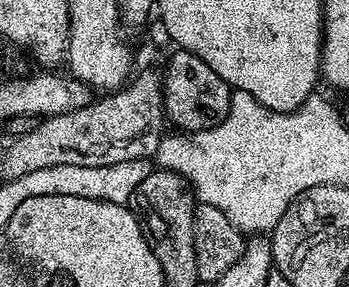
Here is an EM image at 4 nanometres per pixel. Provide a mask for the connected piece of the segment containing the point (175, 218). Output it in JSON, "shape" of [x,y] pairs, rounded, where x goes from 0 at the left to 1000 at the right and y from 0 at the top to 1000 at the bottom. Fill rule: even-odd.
{"shape":[[[441,589],[424,606],[418,631],[395,645],[384,683],[384,732],[418,840],[458,916],[556,920],[556,728],[564,704],[547,645],[496,596]]]}

